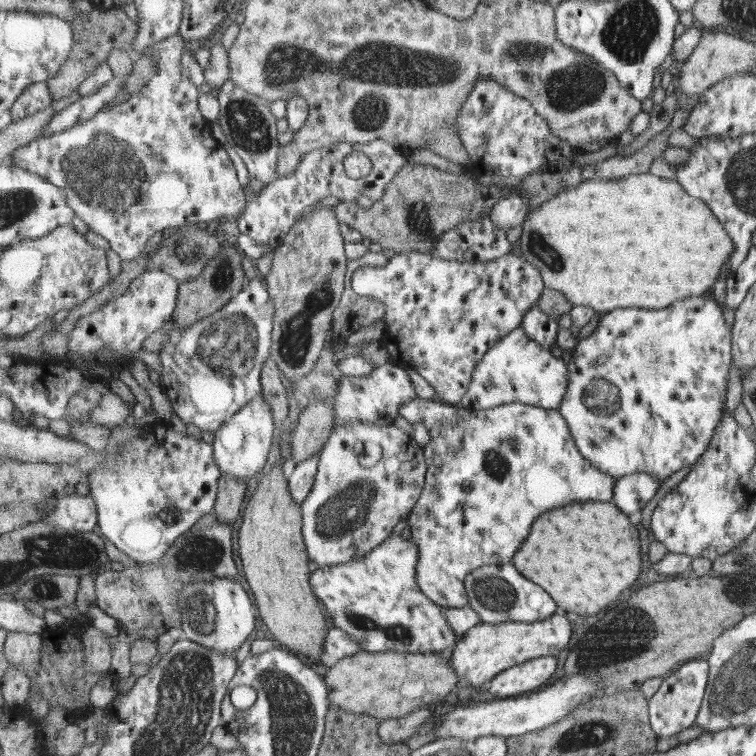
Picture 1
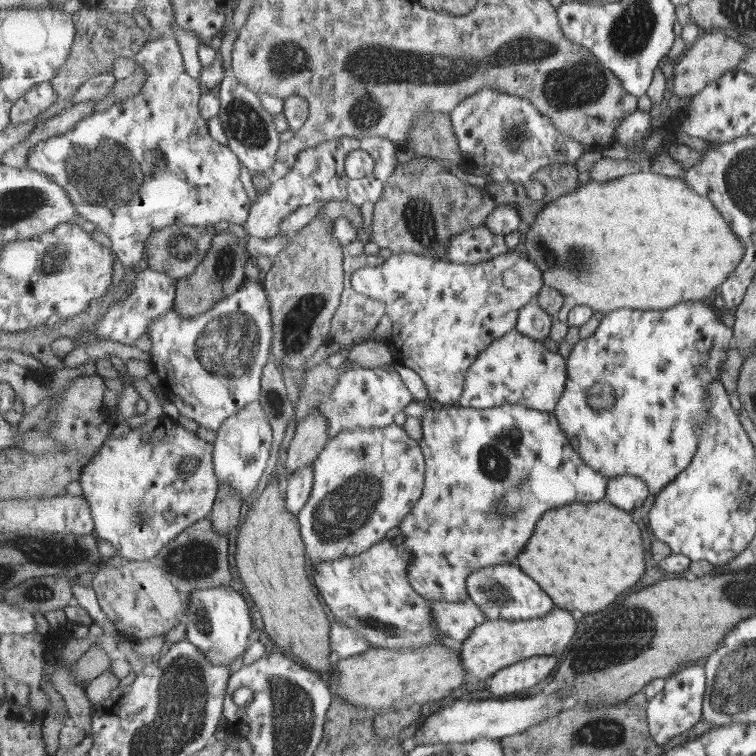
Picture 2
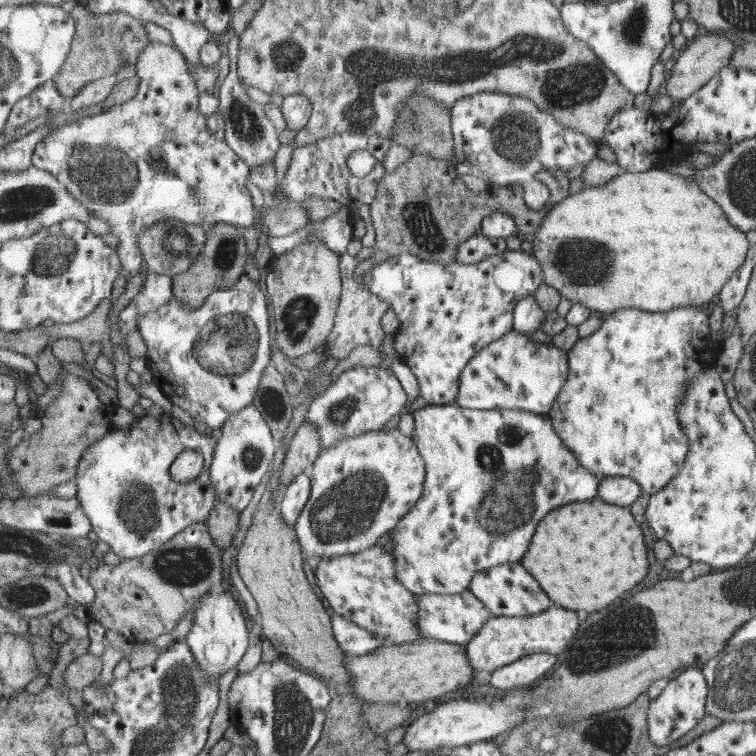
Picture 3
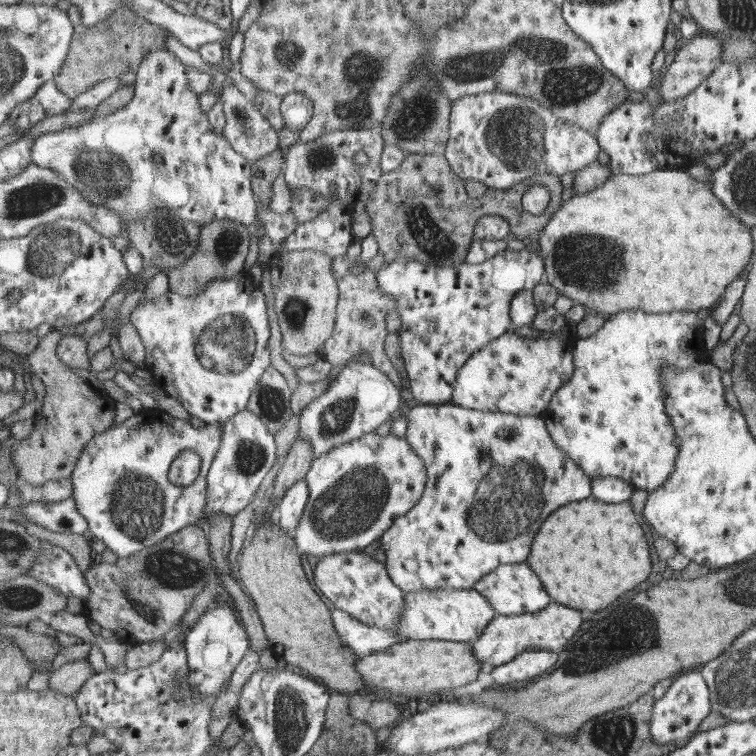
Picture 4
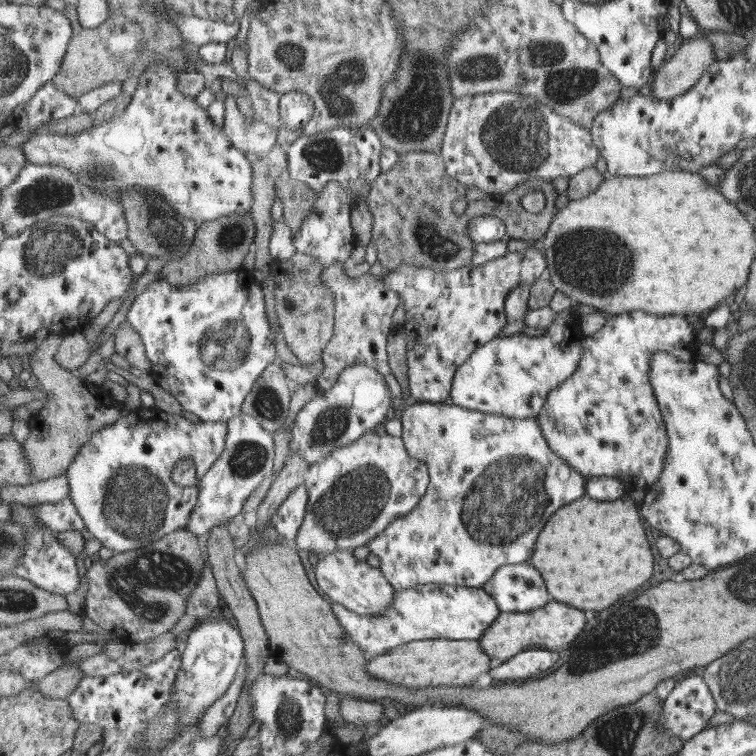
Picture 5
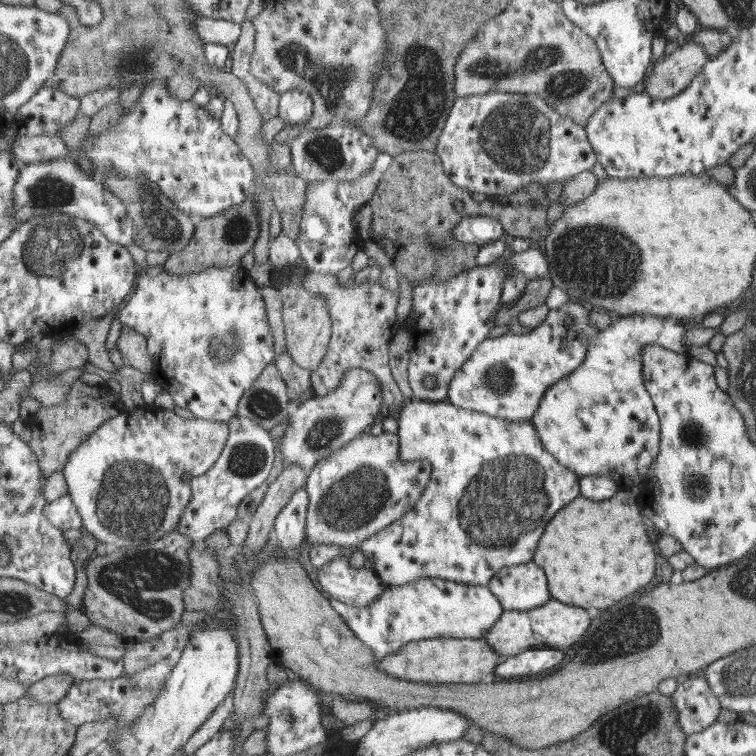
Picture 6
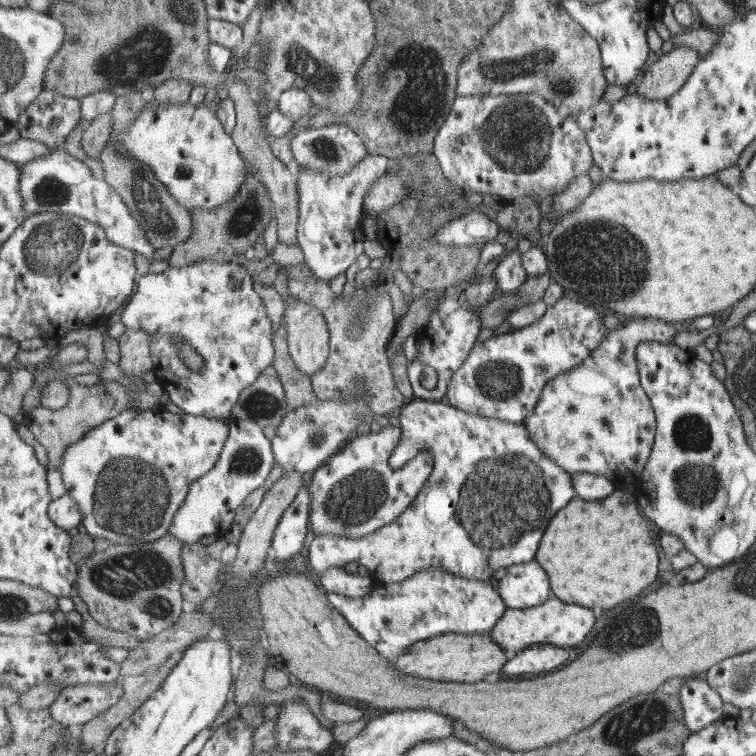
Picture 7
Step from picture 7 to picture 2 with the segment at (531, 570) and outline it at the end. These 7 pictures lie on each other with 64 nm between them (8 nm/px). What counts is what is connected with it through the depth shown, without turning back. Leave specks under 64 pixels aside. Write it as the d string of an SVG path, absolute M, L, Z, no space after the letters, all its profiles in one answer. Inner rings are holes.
M517 563L487 566L475 570L467 578L467 594L473 602L486 612L488 620L529 620L541 618L555 608L549 594L541 590L541 586L525 573Z

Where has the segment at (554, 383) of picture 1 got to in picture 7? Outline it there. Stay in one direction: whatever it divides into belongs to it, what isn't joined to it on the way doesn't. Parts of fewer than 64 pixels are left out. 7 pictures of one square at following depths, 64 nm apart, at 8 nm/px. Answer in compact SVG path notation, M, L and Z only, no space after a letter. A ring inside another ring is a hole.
M567 293L549 305L539 321L477 344L451 379L449 405L487 418L523 423L535 411L547 383L590 358L609 334L595 307Z

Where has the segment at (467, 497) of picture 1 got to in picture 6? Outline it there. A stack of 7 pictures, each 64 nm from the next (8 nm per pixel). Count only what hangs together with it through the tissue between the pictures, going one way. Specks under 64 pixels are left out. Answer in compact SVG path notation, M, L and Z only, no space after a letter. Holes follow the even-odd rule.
M413 399L403 405L399 418L399 449L398 454L400 460L414 461L417 459L429 459L433 466L431 472L431 481L427 485L423 495L413 510L409 511L405 516L401 517L397 522L390 524L386 529L380 530L373 536L363 541L361 545L353 547L351 545L337 545L337 543L317 543L311 546L309 552L310 562L316 570L323 568L325 564L331 564L333 560L337 560L339 556L351 556L352 551L356 548L360 550L367 560L371 560L374 564L374 570L383 578L383 582L387 585L403 586L405 584L414 583L421 578L437 577L443 579L451 579L451 581L459 583L469 583L471 585L488 585L491 579L497 575L501 569L507 566L522 565L533 560L535 552L537 552L537 544L539 538L545 532L545 526L549 524L549 520L567 504L571 504L575 498L582 494L579 476L574 472L562 466L554 454L551 454L539 436L535 424L530 421L513 421L505 418L491 416L485 413L474 412L471 410L461 409L449 402L431 402ZM505 456L529 456L535 462L539 462L545 470L547 476L547 487L543 487L543 492L549 498L549 510L545 516L545 526L541 524L537 530L525 534L519 538L517 546L509 546L509 548L485 548L473 542L473 538L469 536L467 530L463 528L463 506L465 506L465 489L469 486L469 500L471 500L471 482L477 474L481 473L482 467L495 458L505 458Z

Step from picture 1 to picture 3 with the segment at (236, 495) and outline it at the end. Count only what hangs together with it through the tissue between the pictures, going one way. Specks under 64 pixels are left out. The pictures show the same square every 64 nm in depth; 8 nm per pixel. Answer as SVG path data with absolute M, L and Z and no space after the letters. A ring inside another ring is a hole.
M217 502L207 520L211 536L215 538L215 544L221 548L221 552L231 548L233 534L239 528L239 514L240 511L227 506L227 502Z

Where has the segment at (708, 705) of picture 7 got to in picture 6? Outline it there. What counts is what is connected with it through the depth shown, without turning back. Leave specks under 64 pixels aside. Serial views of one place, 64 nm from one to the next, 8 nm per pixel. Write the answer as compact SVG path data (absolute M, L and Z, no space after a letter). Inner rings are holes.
M703 676L680 679L670 697L671 707L677 710L677 727L683 729L683 736L707 728L721 710Z

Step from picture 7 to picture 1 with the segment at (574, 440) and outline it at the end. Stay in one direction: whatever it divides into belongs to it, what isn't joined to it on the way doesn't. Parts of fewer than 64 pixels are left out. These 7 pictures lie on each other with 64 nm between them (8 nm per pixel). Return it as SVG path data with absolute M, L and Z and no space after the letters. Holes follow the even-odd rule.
M702 296L681 298L659 310L629 307L604 313L594 333L580 340L571 354L572 357L568 363L569 388L558 410L567 420L583 456L591 462L592 466L614 477L615 480L629 474L648 473L655 481L662 482L679 469L693 465L707 449L707 441L711 441L711 433L714 432L715 425L719 424L720 410L726 398L725 378L727 378L727 368L729 368L729 350L732 350L729 348L729 338L732 338L732 332L729 332L729 326L723 322L721 308L717 306L714 299L708 300Z

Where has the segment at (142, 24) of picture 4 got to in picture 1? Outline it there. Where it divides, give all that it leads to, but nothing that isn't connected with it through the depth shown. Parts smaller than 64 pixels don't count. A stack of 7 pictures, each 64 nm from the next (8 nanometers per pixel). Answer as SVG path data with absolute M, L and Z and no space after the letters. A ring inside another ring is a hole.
M96 7L90 12L79 14L79 19L73 24L75 33L74 49L71 50L70 57L66 60L62 69L57 72L57 76L47 80L47 86L53 93L53 99L67 98L71 96L80 85L91 77L101 64L107 63L109 54L117 47L122 45L126 50L133 49L133 42L137 38L139 24L127 16L121 8L105 9Z

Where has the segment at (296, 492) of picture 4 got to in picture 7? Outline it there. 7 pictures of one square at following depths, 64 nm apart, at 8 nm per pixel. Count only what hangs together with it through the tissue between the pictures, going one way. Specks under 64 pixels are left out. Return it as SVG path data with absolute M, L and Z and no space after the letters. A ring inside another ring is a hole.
M303 488L283 513L274 534L272 549L279 564L289 564L305 546L309 534L310 492Z

